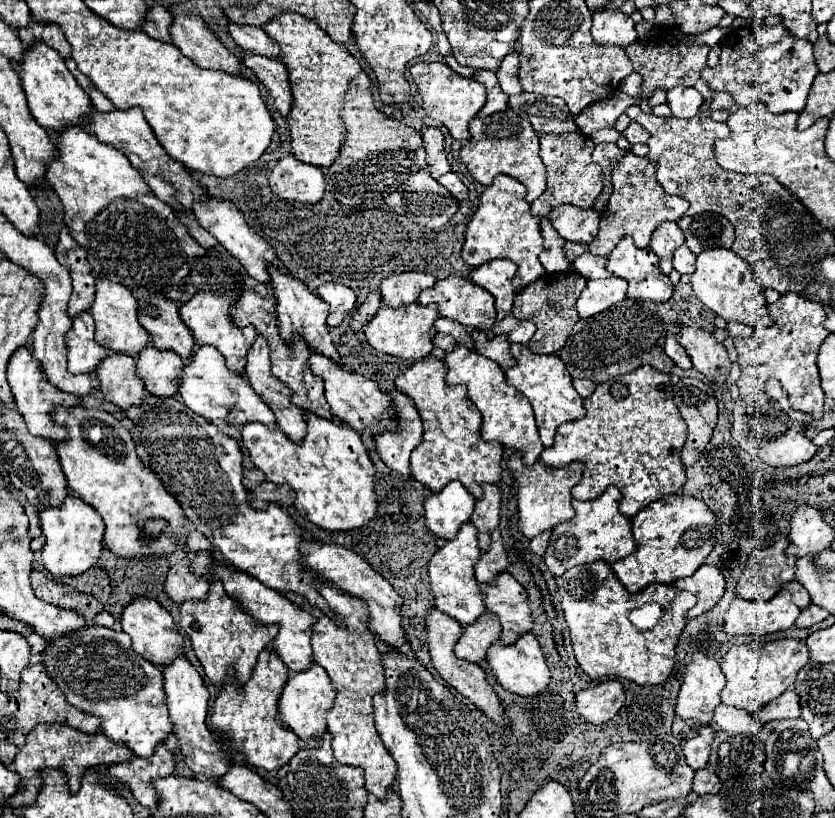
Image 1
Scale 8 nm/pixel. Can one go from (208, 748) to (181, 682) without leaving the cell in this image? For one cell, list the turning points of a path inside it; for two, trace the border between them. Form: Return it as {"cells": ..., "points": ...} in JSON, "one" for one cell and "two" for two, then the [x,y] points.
{"cells":"one","points":[[195,740]]}

